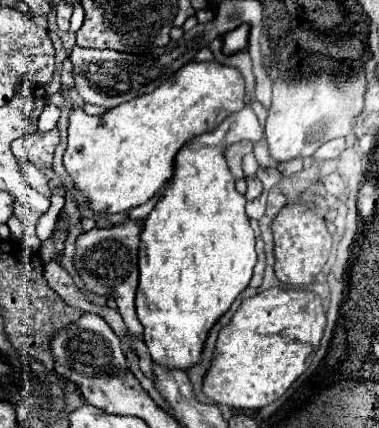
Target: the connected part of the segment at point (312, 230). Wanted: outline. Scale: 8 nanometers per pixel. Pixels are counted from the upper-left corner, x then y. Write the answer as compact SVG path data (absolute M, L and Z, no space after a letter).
M285 207L271 225L275 239L275 275L285 285L311 285L327 263L331 249L331 235L325 227L323 217L301 209L307 207Z

